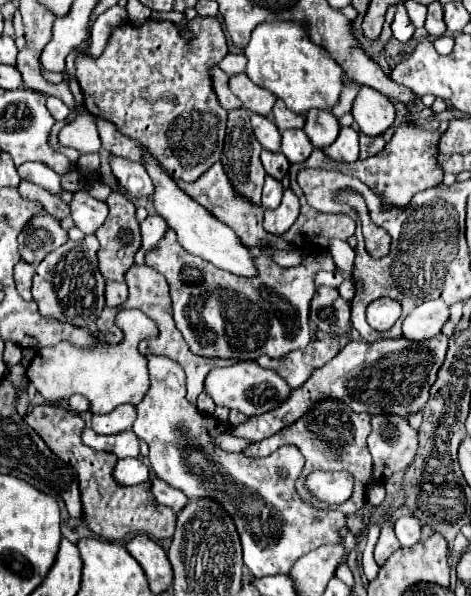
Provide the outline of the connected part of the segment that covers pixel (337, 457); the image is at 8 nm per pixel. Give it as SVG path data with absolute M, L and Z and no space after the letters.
M326 400L316 404L306 416L302 416L298 422L292 426L286 426L278 434L254 442L250 448L244 450L246 456L260 458L268 456L274 450L278 450L282 444L294 444L300 448L302 456L306 458L306 466L302 470L302 476L296 482L296 488L300 492L300 486L306 488L306 476L310 476L314 470L348 470L354 476L354 492L350 500L346 500L342 506L338 506L346 516L348 514L358 514L364 506L364 480L368 474L372 474L372 456L366 446L366 438L370 434L370 416L368 414L356 414L350 406L336 402L336 400Z

